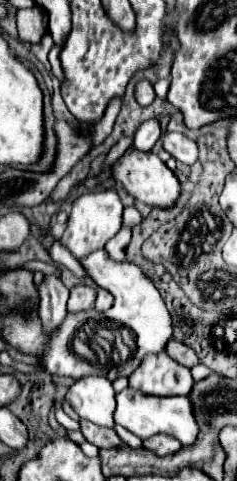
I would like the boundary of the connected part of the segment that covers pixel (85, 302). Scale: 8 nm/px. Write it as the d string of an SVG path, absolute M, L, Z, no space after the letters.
M85 283L81 285L75 285L71 289L71 297L69 297L69 303L67 303L67 309L69 311L85 311L85 309L91 309L93 303L95 303L95 297L97 297L97 291Z

